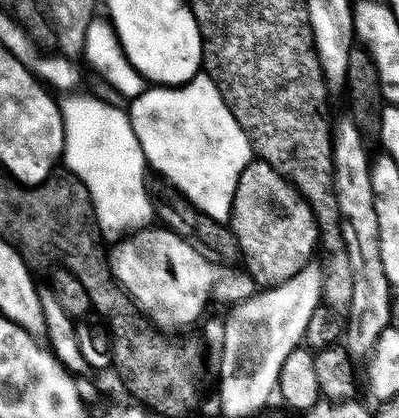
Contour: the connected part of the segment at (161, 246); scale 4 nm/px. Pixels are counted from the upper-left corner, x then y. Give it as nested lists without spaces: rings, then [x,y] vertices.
[[[148,228],[124,237],[116,245],[120,246],[110,251],[111,271],[115,273],[115,281],[123,285],[144,314],[149,316],[151,298],[155,298],[155,312],[149,317],[152,322],[159,318],[154,324],[156,327],[167,322],[167,318],[163,318],[167,310],[171,310],[179,322],[186,322],[189,328],[194,327],[198,318],[199,322],[207,314],[207,301],[215,290],[215,266],[194,241],[166,228],[155,229]]]

